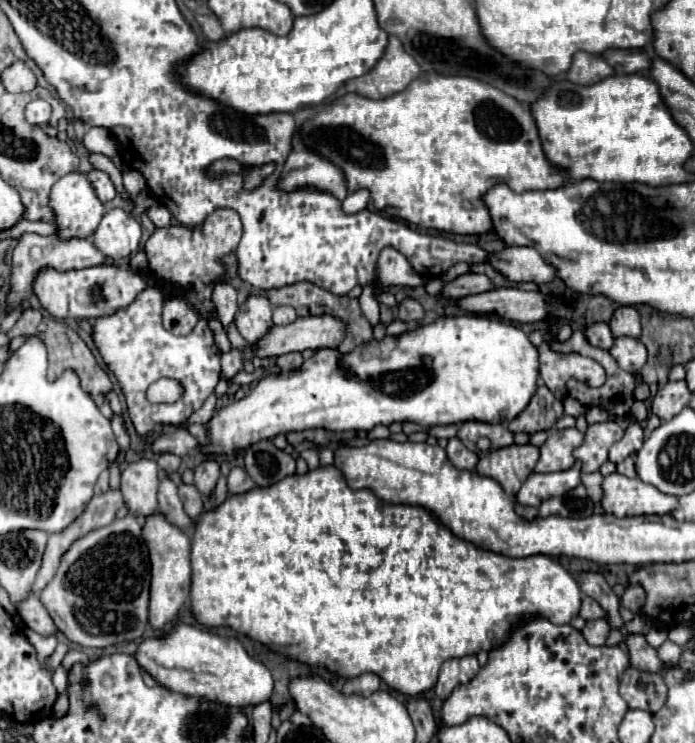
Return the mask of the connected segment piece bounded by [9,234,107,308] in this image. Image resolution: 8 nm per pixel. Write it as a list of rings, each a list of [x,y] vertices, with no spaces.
[[[23,234],[13,252],[13,274],[11,274],[11,292],[9,292],[9,308],[19,306],[33,290],[35,274],[49,266],[57,270],[73,270],[73,268],[91,268],[105,264],[105,254],[101,254],[91,238],[69,238],[61,240],[59,236],[39,236],[39,234]]]

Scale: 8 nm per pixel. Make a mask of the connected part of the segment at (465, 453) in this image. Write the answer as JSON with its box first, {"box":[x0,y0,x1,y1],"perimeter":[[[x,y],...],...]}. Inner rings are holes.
{"box":[447,438,479,470],"perimeter":[[[451,438],[449,440],[447,456],[457,468],[463,468],[463,470],[473,470],[477,460],[479,460],[479,456],[475,452],[471,452],[469,448],[465,448],[465,444],[459,438]]]}

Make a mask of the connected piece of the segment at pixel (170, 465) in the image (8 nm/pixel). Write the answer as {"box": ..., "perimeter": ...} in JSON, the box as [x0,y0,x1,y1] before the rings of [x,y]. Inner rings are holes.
{"box":[157,454,181,472],"perimeter":[[[161,454],[161,456],[157,458],[157,464],[159,464],[163,470],[173,472],[173,470],[177,470],[177,468],[179,468],[181,458],[177,458],[177,456],[173,456],[173,454]]]}

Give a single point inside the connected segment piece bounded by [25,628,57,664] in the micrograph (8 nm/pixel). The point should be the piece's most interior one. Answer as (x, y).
(44, 645)

